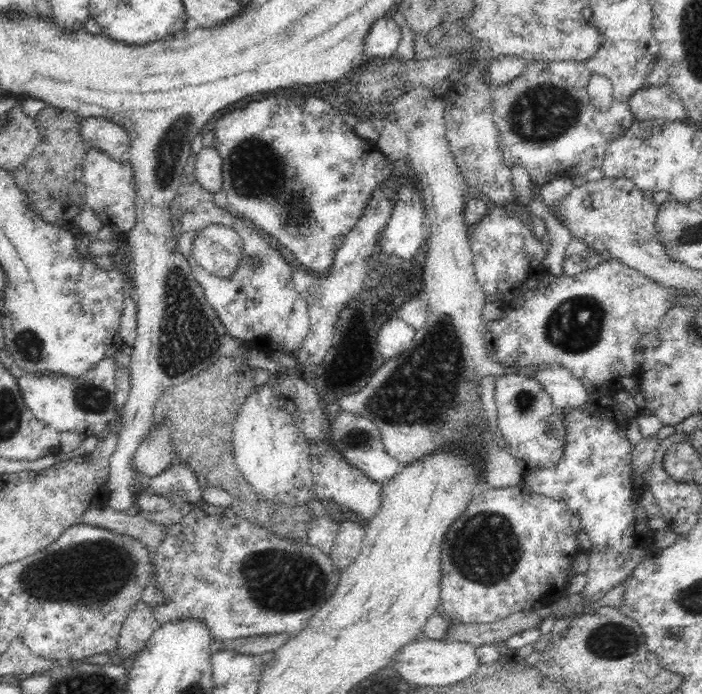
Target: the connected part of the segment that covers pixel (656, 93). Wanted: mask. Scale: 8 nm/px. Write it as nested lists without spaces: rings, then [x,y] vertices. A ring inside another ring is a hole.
[[[670,85],[647,86],[630,96],[630,111],[634,121],[666,119],[675,121],[684,116],[685,106]]]

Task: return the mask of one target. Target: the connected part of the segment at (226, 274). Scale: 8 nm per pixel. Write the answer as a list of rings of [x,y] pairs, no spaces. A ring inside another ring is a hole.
[[[207,224],[193,238],[192,254],[206,273],[218,279],[232,278],[242,260],[242,240],[242,235],[230,227]]]

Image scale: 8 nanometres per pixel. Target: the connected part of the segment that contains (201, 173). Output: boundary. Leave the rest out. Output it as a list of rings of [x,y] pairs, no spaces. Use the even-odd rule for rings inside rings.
[[[213,146],[203,147],[197,154],[195,176],[213,194],[223,190],[222,158]]]

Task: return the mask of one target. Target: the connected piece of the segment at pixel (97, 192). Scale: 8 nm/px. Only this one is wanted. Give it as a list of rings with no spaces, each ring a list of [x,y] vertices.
[[[89,148],[81,182],[84,184],[85,205],[95,210],[102,224],[110,226],[115,234],[128,234],[136,222],[136,182],[131,164],[109,158],[98,148]]]

